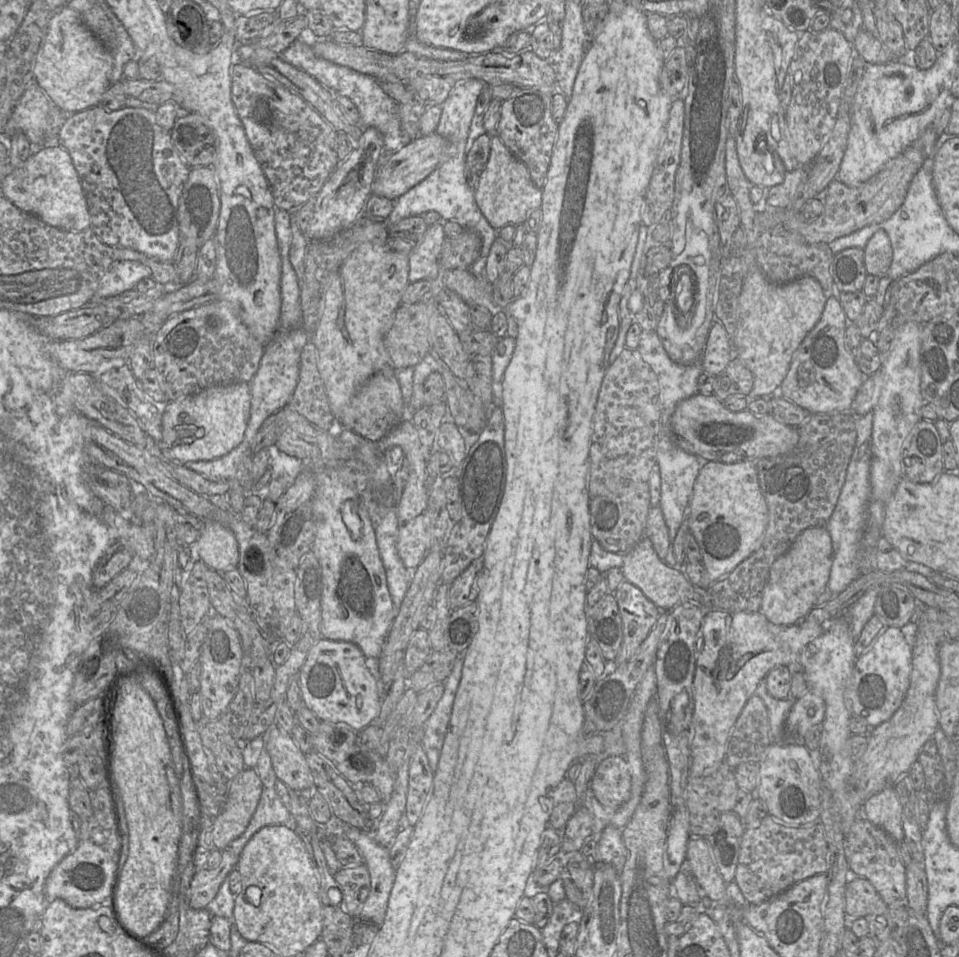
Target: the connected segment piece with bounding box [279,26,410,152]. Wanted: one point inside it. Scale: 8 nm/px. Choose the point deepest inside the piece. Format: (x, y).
(376, 109)

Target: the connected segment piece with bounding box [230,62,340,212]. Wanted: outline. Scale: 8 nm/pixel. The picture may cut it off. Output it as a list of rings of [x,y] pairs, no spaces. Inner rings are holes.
[[[235,62],[231,68],[231,97],[247,140],[269,183],[276,208],[292,212],[314,200],[340,161],[336,151],[337,132],[300,96],[262,75],[254,67]]]

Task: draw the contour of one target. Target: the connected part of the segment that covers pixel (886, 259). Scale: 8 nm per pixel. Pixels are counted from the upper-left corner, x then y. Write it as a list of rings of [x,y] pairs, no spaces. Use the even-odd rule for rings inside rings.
[[[878,230],[867,242],[864,250],[866,273],[881,278],[892,264],[893,250],[884,230]]]

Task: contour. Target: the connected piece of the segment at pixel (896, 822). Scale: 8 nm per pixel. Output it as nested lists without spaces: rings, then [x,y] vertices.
[[[894,787],[873,794],[862,807],[863,815],[875,826],[888,833],[895,842],[904,840],[902,805]]]

